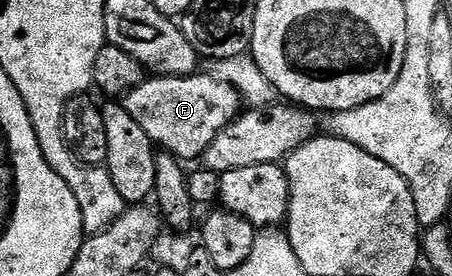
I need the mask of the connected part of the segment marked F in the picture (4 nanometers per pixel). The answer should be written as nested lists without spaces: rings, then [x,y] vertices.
[[[204,71],[188,77],[150,76],[123,98],[127,115],[147,131],[154,146],[182,163],[190,163],[196,157],[198,160],[211,139],[240,114],[242,103],[240,93],[230,80],[223,81]]]

